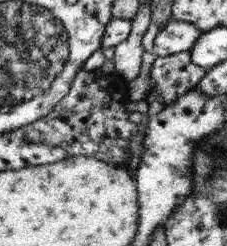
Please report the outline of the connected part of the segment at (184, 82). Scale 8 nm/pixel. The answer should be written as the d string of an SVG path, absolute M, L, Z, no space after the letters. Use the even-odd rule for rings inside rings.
M191 51L157 57L150 68L150 86L160 94L163 107L199 84L208 70L193 64Z

